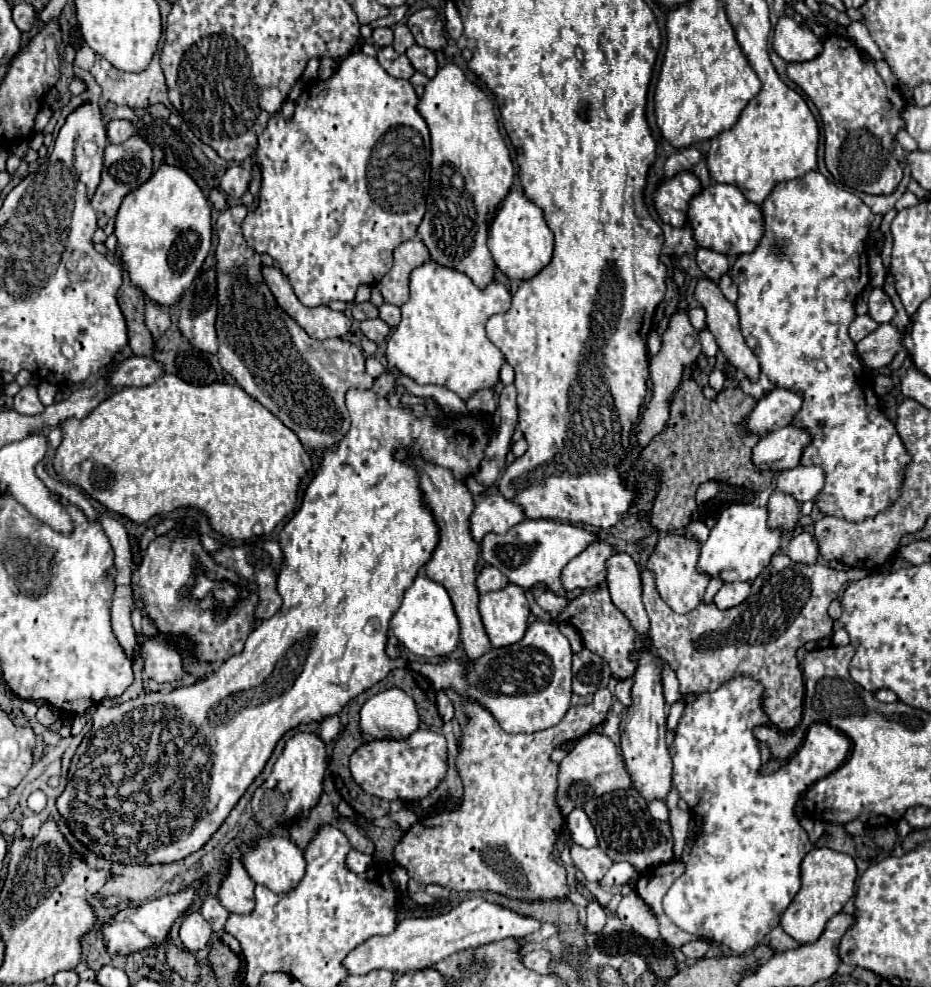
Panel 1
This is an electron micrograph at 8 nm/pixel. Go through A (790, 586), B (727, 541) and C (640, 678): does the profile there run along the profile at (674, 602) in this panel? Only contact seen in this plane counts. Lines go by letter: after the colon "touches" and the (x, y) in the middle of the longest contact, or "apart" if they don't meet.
A: touches (664, 601)
B: touches (697, 562)
C: apart

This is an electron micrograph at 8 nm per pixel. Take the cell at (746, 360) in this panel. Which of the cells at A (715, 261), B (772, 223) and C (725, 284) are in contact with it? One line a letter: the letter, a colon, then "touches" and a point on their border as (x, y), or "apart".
A: touches (709, 278)
B: touches (744, 337)
C: touches (723, 294)

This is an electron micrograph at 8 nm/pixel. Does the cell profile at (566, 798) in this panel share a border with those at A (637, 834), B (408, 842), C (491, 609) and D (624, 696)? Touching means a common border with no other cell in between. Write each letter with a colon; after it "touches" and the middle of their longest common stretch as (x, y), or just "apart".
A: touches (604, 793)
B: touches (556, 792)
C: apart
D: apart

